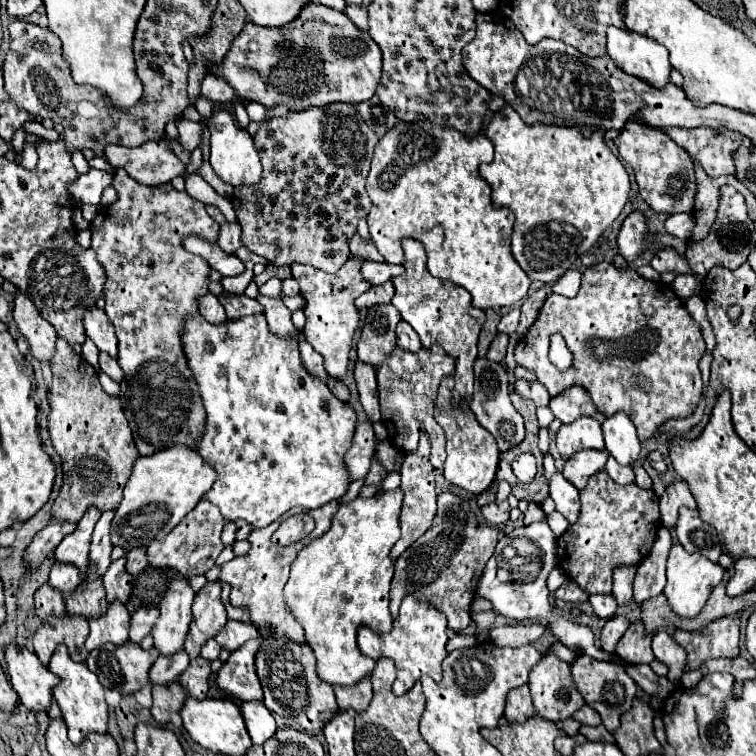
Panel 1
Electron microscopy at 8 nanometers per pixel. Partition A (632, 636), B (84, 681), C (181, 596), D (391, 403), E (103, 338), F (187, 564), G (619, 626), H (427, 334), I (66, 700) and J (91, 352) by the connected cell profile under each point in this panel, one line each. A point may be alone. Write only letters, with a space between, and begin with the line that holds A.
A
B I
C
D
E
F
G
H
J

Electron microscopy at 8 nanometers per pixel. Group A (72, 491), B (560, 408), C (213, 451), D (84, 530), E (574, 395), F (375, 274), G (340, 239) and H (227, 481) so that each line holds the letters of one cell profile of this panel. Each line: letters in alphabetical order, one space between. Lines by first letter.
A
B E
C H
D
F
G

